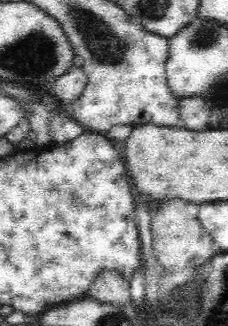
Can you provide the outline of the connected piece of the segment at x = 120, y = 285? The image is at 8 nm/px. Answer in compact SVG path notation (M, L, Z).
M107 271L99 275L99 279L91 285L89 297L97 299L107 305L115 307L127 307L131 305L131 293L129 293L129 281L119 277L115 271Z

